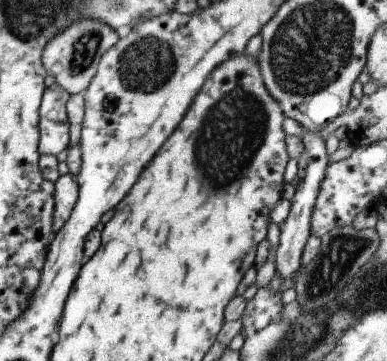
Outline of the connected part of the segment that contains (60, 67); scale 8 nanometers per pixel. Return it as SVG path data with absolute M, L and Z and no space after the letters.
M82 17L68 25L54 37L54 41L46 45L42 53L42 63L46 67L47 75L54 76L55 82L70 95L84 93L96 75L101 57L110 47L114 47L122 36L122 32L106 27L98 21L90 21L90 17Z

